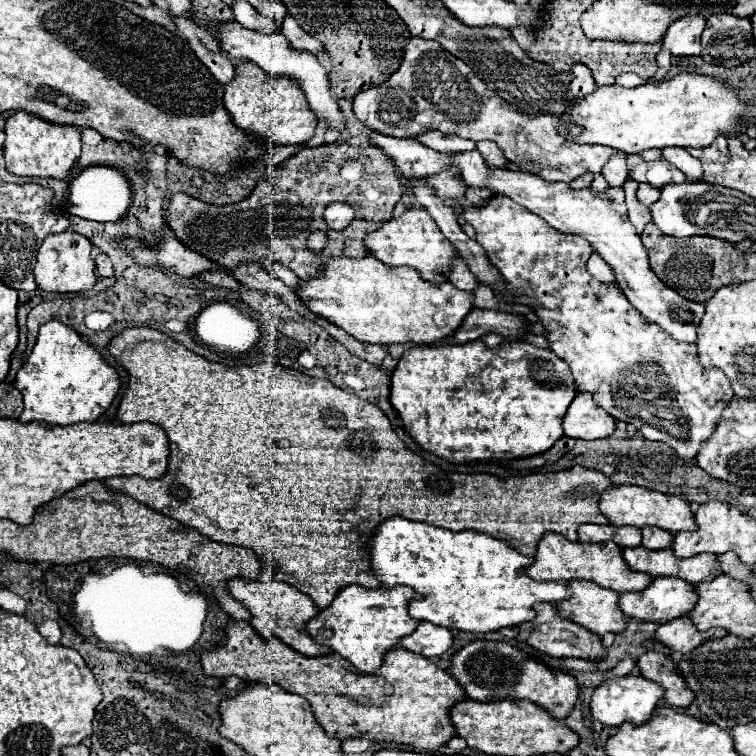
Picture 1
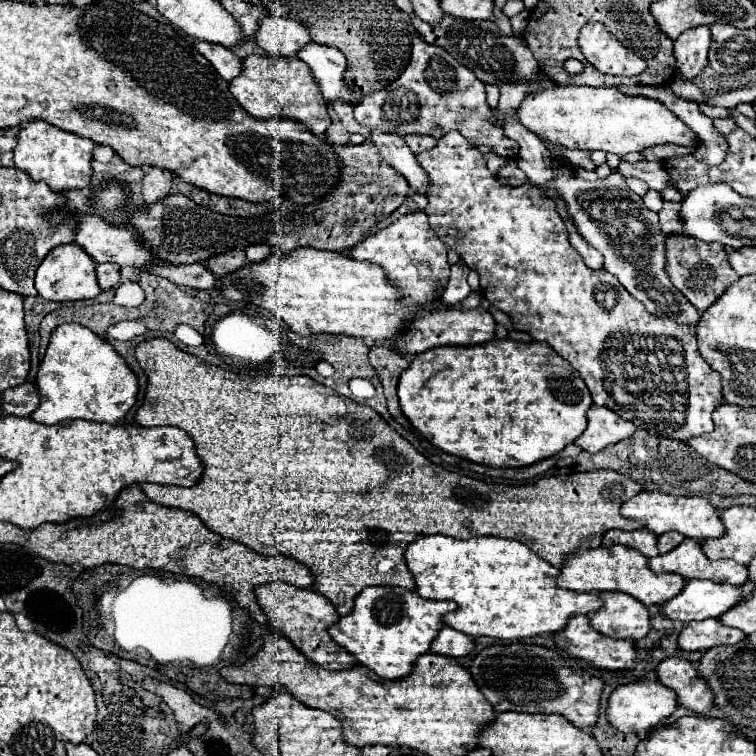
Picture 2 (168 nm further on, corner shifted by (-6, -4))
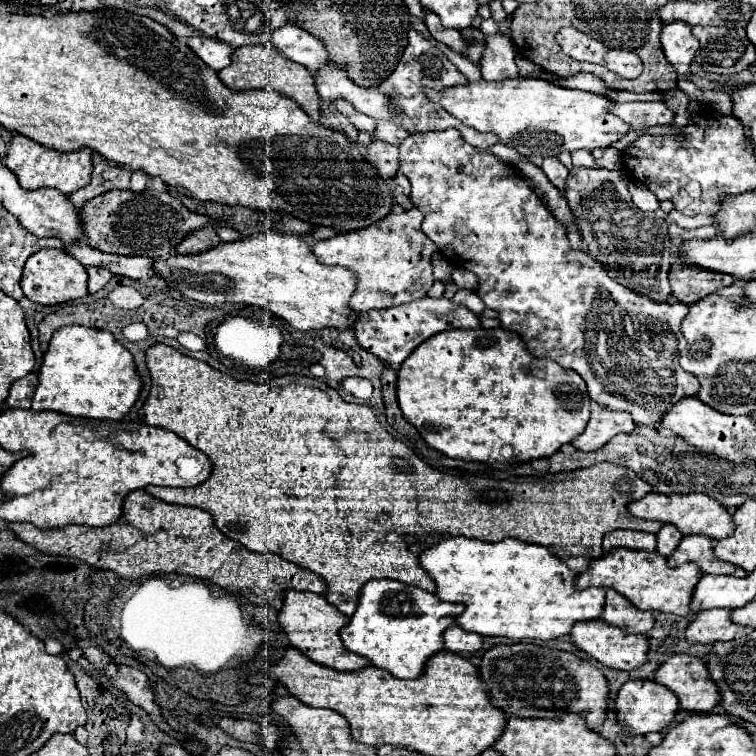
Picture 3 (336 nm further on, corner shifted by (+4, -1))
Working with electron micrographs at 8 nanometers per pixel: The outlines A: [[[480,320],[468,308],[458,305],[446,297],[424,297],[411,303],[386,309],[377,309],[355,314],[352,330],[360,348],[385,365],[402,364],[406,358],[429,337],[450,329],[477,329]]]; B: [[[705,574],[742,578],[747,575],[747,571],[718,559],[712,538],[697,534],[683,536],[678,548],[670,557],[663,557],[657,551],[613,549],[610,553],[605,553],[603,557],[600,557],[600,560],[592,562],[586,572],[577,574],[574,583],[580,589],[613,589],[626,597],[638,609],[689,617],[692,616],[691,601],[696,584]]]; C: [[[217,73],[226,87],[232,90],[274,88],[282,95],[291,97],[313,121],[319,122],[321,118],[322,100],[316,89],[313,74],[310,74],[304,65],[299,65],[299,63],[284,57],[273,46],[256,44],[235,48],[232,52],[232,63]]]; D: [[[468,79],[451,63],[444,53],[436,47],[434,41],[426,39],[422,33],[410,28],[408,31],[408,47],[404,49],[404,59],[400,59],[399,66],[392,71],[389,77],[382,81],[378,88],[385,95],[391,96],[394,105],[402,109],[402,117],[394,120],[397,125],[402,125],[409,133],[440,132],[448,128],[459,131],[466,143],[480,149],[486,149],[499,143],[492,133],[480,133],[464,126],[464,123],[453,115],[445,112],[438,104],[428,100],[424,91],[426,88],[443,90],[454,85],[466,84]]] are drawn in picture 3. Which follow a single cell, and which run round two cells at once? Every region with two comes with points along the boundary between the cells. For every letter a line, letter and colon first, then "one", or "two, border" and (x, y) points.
A: one
B: two, border (667, 557), (666, 562), (670, 566), (694, 563), (701, 568), (704, 574)
C: one
D: one

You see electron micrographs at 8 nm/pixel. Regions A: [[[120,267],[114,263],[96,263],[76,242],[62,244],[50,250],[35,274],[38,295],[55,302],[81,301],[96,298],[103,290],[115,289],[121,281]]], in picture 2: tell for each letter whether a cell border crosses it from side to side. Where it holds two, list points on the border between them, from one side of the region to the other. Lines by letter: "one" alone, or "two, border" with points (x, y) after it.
A: two, border (97, 263), (95, 273), (98, 285), (102, 290)

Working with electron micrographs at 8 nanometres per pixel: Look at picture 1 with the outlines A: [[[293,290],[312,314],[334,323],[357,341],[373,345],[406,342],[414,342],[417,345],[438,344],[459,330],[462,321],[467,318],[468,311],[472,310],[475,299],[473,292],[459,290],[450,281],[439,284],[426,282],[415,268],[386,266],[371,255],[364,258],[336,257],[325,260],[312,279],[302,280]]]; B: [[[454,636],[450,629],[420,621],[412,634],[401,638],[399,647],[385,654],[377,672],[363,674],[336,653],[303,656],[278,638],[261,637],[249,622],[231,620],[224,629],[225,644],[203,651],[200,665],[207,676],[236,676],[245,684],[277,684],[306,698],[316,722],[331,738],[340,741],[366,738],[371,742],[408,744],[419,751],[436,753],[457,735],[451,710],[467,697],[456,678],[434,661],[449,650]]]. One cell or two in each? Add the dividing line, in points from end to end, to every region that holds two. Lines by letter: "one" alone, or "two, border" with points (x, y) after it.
A: one
B: two, border (399, 647), (404, 647), (415, 653), (430, 657), (433, 660)

